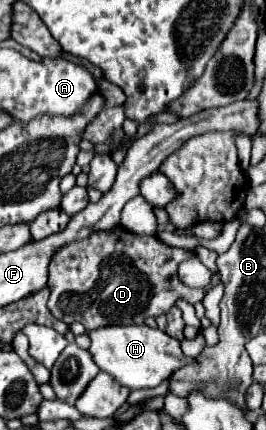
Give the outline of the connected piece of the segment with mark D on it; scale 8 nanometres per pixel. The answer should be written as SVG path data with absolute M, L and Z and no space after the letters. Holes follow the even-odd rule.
M122 227L92 233L84 241L64 245L50 263L50 313L64 323L82 323L86 331L108 325L144 325L146 317L168 313L178 299L196 305L204 295L220 283L218 273L206 289L194 289L176 281L176 265L190 259L194 251L178 249L150 235L134 235ZM104 267L104 271L102 271Z

